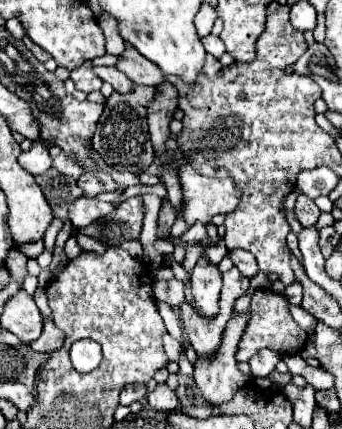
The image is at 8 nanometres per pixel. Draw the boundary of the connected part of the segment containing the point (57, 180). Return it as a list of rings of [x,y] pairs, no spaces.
[[[54,167],[46,171],[44,175],[38,175],[36,183],[42,187],[42,193],[54,211],[54,217],[64,221],[64,227],[58,233],[58,245],[64,245],[68,237],[72,237],[72,225],[68,221],[68,207],[78,197],[82,197],[82,189],[78,187],[78,183],[70,181],[70,177],[62,177],[62,173],[58,173]]]

